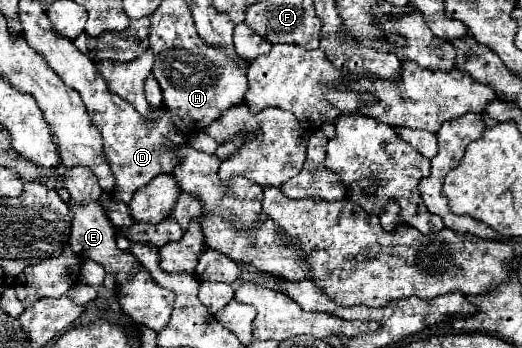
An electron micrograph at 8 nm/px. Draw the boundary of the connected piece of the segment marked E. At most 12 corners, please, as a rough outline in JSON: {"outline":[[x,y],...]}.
{"outline":[[98,202],[72,204],[70,248],[116,274],[122,310],[160,332],[174,294],[118,250]]}

